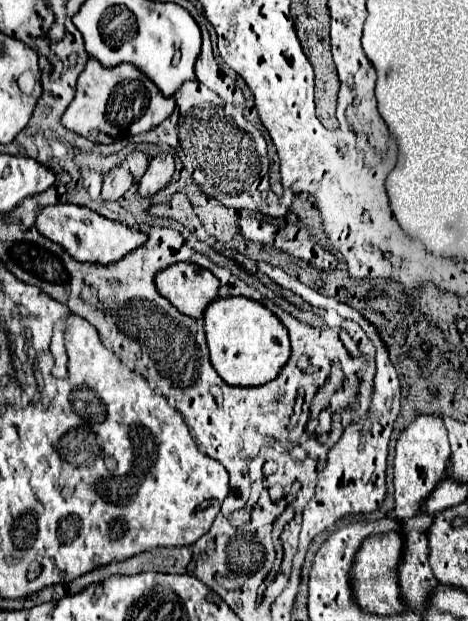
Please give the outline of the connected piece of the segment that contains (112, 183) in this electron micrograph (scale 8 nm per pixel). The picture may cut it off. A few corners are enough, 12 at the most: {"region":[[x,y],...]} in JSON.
{"region":[[125,165],[105,175],[101,197],[117,201],[133,183]]}

